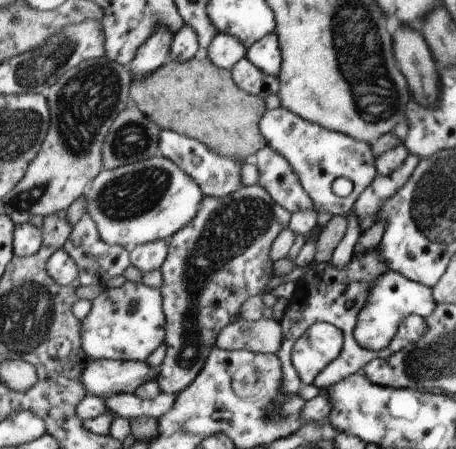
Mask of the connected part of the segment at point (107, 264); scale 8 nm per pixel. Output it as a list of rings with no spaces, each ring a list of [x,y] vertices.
[[[86,212],[81,215],[75,226],[72,226],[72,232],[64,242],[62,247],[66,253],[76,263],[77,279],[75,284],[88,286],[91,284],[104,284],[109,278],[122,274],[131,264],[129,262],[129,248],[119,246],[119,244],[105,244],[97,234],[97,228],[91,216]]]

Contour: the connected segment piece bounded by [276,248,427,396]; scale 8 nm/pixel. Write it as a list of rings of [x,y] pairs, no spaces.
[[[371,248],[371,250],[365,250],[365,254],[359,256],[359,258],[351,256],[349,262],[341,269],[335,268],[330,262],[314,264],[302,278],[294,281],[295,288],[293,294],[288,298],[287,310],[278,320],[282,340],[276,355],[281,360],[281,368],[284,369],[281,390],[283,390],[285,396],[289,396],[289,394],[297,395],[299,388],[303,386],[291,364],[290,354],[295,339],[303,335],[306,327],[314,322],[321,321],[332,324],[342,332],[342,348],[339,354],[329,364],[325,365],[325,368],[318,372],[313,379],[312,385],[320,390],[337,384],[339,380],[343,380],[346,376],[362,371],[373,359],[387,358],[395,354],[427,332],[425,320],[420,316],[409,314],[405,318],[401,318],[395,336],[385,348],[370,351],[361,348],[361,345],[356,343],[356,318],[361,308],[365,306],[365,300],[368,299],[369,284],[371,284],[371,280],[375,280],[377,276],[381,276],[385,272],[389,272],[389,266],[377,254],[377,248]]]

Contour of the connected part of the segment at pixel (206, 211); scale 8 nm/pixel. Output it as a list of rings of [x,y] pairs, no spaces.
[[[255,183],[244,187],[240,186],[231,195],[224,197],[204,197],[200,202],[200,207],[197,209],[197,214],[193,216],[193,220],[191,220],[187,226],[181,228],[179,232],[175,232],[175,234],[167,240],[168,256],[164,260],[164,263],[158,268],[161,275],[161,286],[159,288],[161,295],[161,310],[165,319],[165,356],[160,365],[157,366],[158,371],[156,377],[153,379],[158,384],[161,393],[167,392],[177,395],[180,391],[183,391],[185,387],[188,387],[189,384],[196,379],[196,376],[200,374],[201,368],[204,367],[205,360],[208,359],[209,352],[216,346],[217,334],[219,334],[227,324],[235,322],[233,318],[237,316],[241,302],[247,300],[247,298],[251,296],[255,296],[255,294],[267,294],[267,292],[261,292],[261,290],[263,290],[265,282],[267,282],[269,276],[271,276],[269,248],[272,247],[272,242],[277,238],[277,235],[279,235],[284,228],[288,228],[288,224],[288,209],[284,209],[280,204],[277,204],[276,201],[269,196],[266,189],[261,188],[261,185]]]

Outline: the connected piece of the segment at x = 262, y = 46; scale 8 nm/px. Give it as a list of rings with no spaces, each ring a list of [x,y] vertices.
[[[274,32],[253,42],[247,49],[245,58],[263,74],[276,76],[281,64],[280,48]]]

